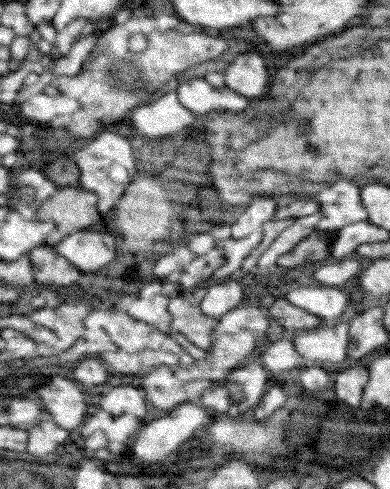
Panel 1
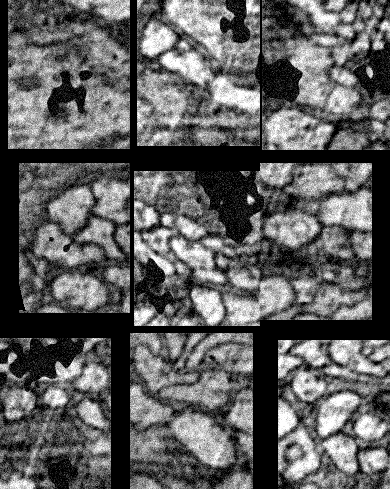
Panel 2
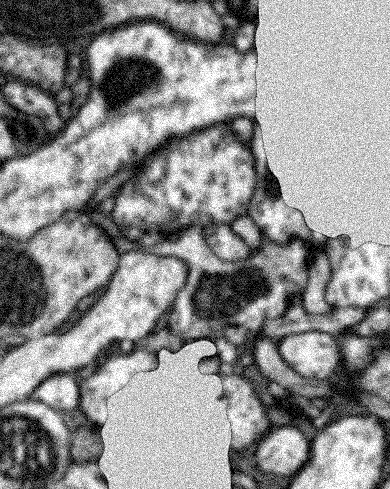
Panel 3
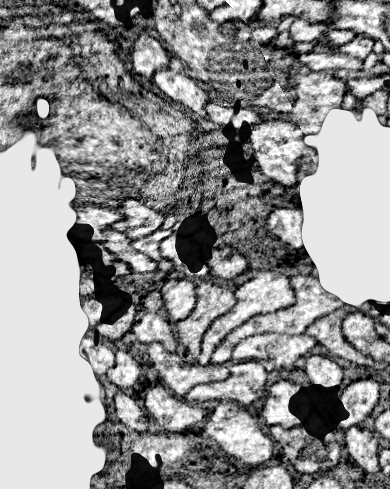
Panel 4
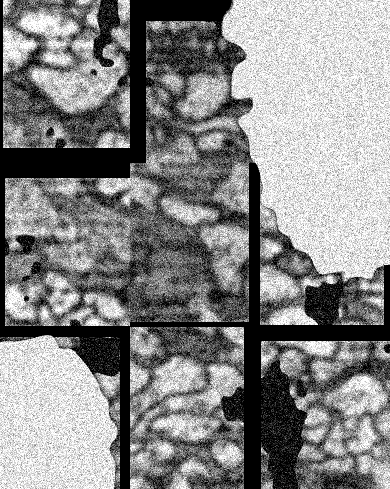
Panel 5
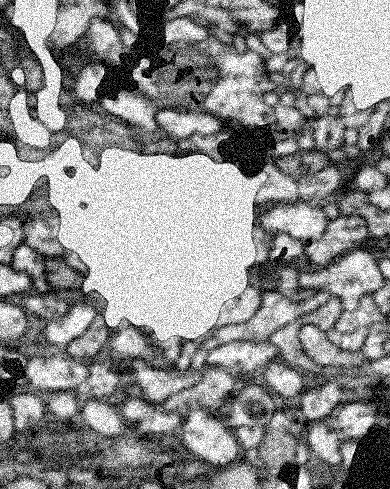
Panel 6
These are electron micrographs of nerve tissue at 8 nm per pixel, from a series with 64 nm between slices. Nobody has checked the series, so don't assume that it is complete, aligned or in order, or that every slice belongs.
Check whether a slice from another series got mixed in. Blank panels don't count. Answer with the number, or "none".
3

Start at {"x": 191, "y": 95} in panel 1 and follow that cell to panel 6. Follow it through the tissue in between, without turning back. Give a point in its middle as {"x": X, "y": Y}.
{"x": 138, "y": 112}

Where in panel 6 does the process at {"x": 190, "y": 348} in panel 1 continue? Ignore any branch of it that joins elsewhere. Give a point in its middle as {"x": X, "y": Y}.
{"x": 232, "y": 304}

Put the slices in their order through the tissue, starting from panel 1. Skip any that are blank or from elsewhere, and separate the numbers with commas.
1, 2, 4, 5, 6

